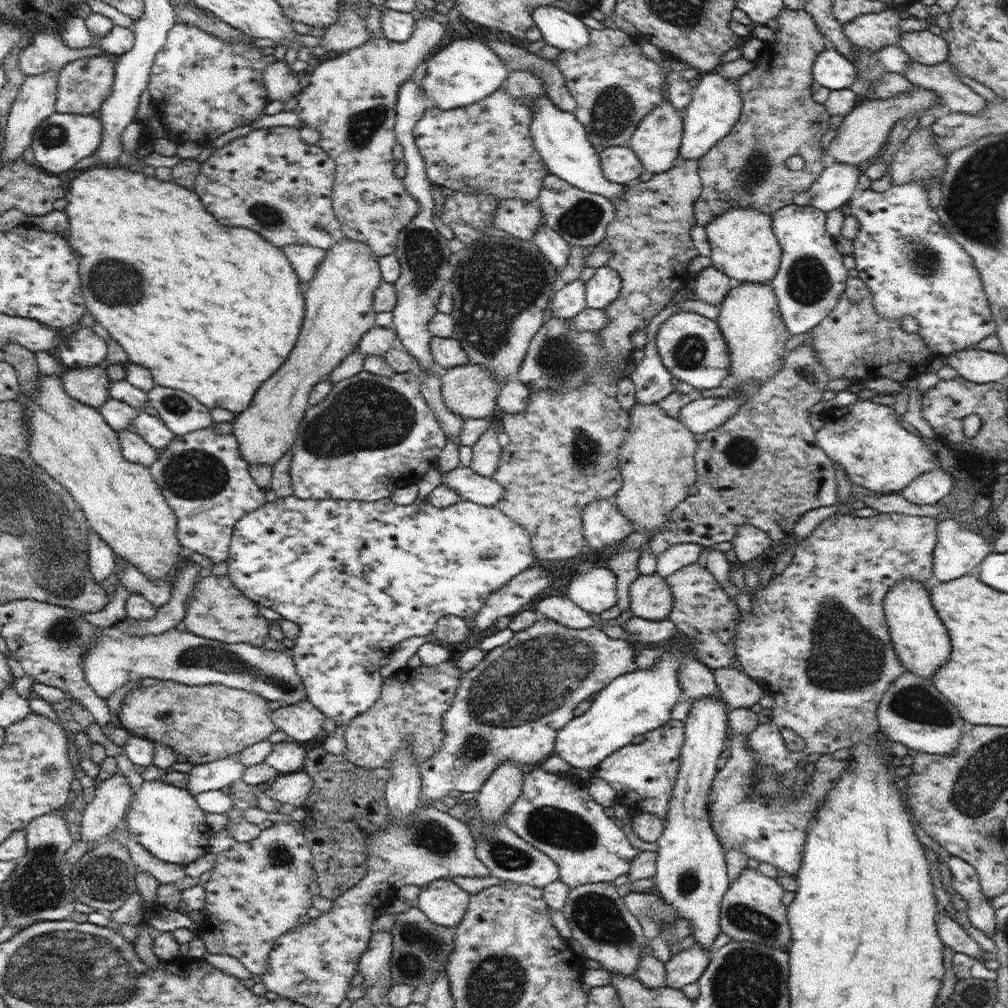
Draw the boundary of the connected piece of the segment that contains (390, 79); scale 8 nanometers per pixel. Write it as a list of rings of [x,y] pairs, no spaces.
[[[425,16],[415,21],[415,29],[406,42],[393,42],[383,36],[370,37],[362,46],[351,48],[343,55],[325,57],[318,67],[308,71],[310,84],[298,94],[298,104],[294,110],[300,117],[300,128],[297,129],[304,126],[316,128],[321,136],[317,144],[336,164],[332,208],[341,230],[348,239],[370,246],[378,260],[395,252],[398,235],[408,227],[420,208],[418,201],[406,191],[403,180],[394,173],[397,164],[393,148],[397,143],[395,120],[398,91],[407,78],[413,79],[417,66],[430,56],[430,50],[440,42],[445,27]]]

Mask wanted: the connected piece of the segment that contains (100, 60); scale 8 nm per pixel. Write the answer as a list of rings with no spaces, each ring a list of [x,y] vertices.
[[[109,54],[83,57],[64,65],[57,76],[56,112],[87,115],[99,110],[112,92],[115,66]]]

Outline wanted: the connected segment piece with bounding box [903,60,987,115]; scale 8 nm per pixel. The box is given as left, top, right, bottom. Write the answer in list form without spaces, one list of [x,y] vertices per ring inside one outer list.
[[[909,60],[909,68],[903,72],[903,75],[913,84],[920,85],[928,90],[934,91],[941,100],[940,115],[952,112],[967,112],[968,114],[977,114],[987,107],[987,101],[980,94],[976,93],[964,82],[960,81],[952,69],[950,60],[945,60],[940,64],[926,65],[920,64],[915,60]]]

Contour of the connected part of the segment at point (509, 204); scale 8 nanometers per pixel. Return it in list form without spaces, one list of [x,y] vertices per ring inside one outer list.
[[[521,199],[498,200],[492,228],[504,231],[510,236],[532,241],[538,227],[545,222],[542,211],[536,203],[528,203]]]

